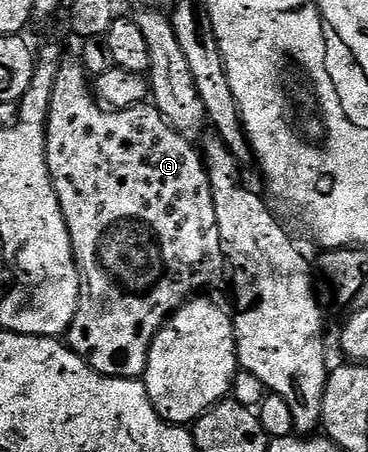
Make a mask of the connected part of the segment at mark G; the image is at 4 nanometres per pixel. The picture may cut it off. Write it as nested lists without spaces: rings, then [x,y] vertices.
[[[69,60],[62,61],[59,68],[59,76],[55,76],[55,88],[51,92],[51,108],[49,109],[49,119],[45,125],[45,155],[47,156],[47,168],[49,169],[49,175],[53,181],[53,187],[55,188],[55,196],[59,200],[59,208],[63,212],[63,220],[67,224],[67,232],[69,233],[69,240],[71,242],[71,248],[73,249],[73,259],[77,265],[77,275],[80,278],[84,297],[87,299],[82,301],[81,305],[77,308],[77,315],[75,320],[69,326],[69,332],[67,335],[67,345],[70,350],[74,350],[75,353],[80,356],[84,362],[86,362],[92,370],[99,372],[103,376],[108,378],[135,378],[140,379],[144,375],[147,368],[147,360],[149,359],[149,353],[151,352],[151,344],[155,340],[158,332],[165,327],[166,322],[173,317],[173,314],[181,306],[184,306],[190,298],[200,295],[208,286],[217,286],[221,282],[221,277],[224,279],[227,274],[227,267],[225,265],[225,253],[221,250],[221,241],[219,240],[219,223],[215,221],[215,200],[211,196],[211,184],[209,183],[209,177],[205,171],[205,164],[202,155],[199,153],[198,147],[192,142],[181,135],[179,132],[175,132],[175,128],[171,128],[171,124],[167,124],[167,120],[163,115],[157,111],[157,107],[152,104],[142,104],[139,106],[132,106],[126,110],[115,110],[112,108],[106,108],[95,97],[94,87],[91,85],[90,75],[86,74],[85,67],[81,65],[80,61]]]

